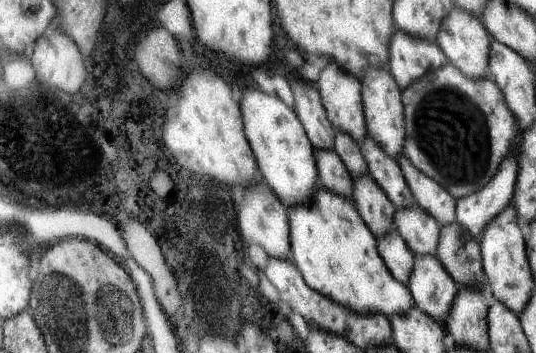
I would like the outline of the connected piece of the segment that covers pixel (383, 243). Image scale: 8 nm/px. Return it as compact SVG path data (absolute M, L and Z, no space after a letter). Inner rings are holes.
M395 231L377 239L376 243L379 254L389 272L391 272L397 282L407 287L411 271L413 270L415 254L407 246L403 237Z

